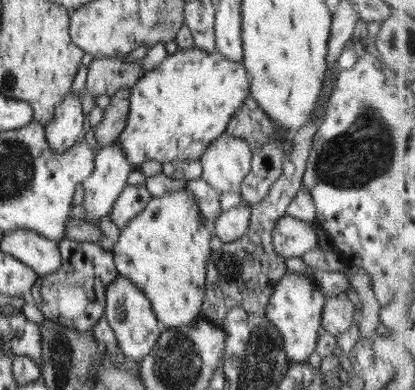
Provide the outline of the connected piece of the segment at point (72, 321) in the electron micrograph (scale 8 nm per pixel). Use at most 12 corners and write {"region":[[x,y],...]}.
{"region":[[66,238],[61,266],[28,296],[45,318],[85,332],[119,276],[113,252]]}

